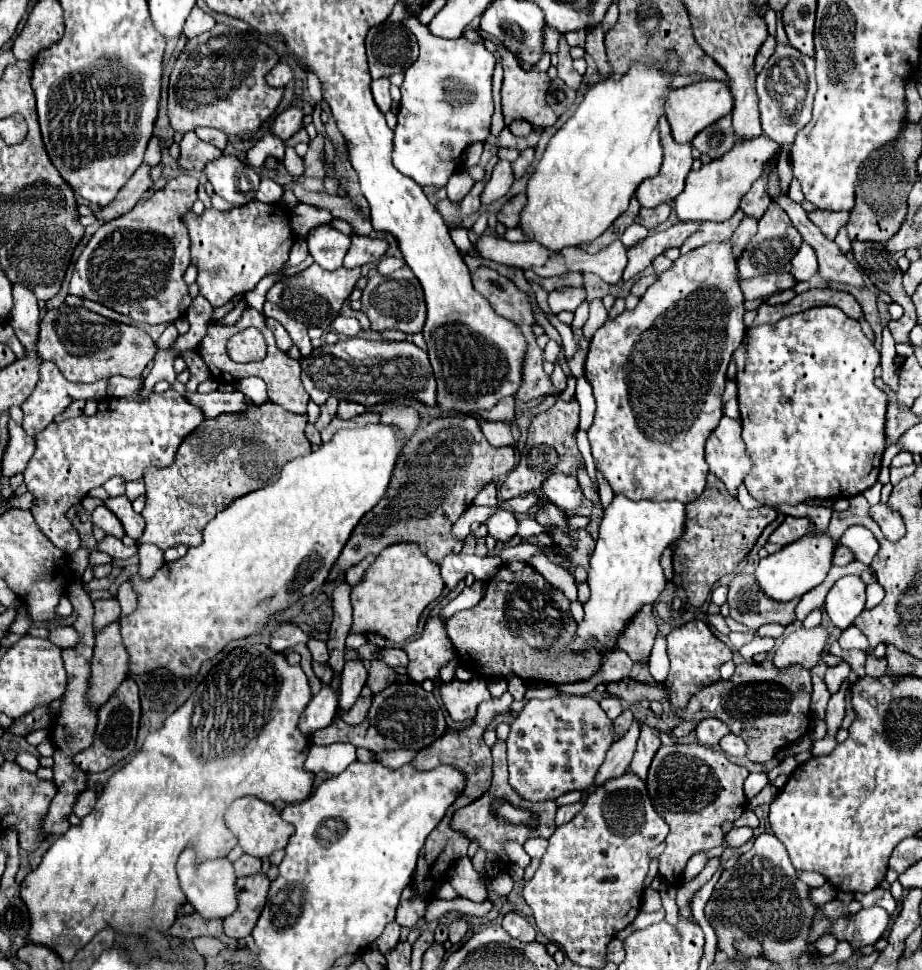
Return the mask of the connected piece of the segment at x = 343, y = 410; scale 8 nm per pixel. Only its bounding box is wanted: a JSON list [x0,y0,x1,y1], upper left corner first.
[337,400,365,420]

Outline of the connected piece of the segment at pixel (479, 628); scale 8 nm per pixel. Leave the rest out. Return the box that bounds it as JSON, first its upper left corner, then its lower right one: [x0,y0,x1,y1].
[447,562,597,684]

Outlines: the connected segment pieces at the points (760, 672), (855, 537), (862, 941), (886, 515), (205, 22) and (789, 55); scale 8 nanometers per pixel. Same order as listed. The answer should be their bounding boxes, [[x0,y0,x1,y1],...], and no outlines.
[[671,664,811,762],[839,526,879,564],[849,906,889,948],[869,504,905,541],[183,6,215,38],[757,44,817,148]]

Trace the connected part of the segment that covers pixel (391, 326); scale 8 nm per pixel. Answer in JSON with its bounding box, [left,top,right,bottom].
[361,266,425,334]

